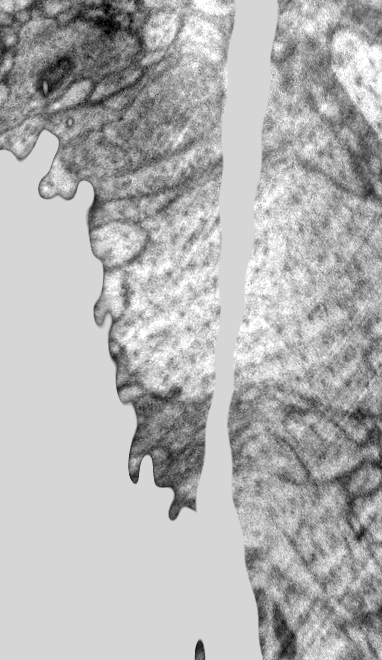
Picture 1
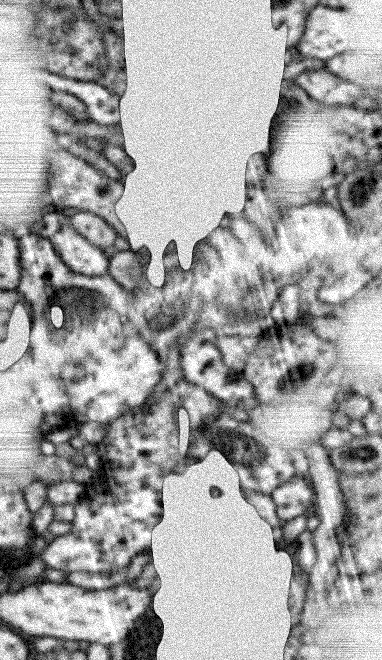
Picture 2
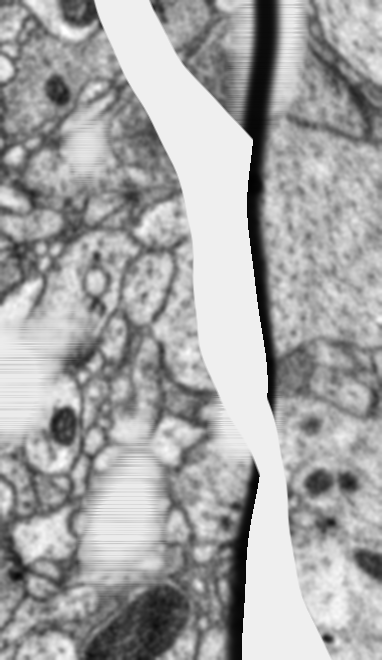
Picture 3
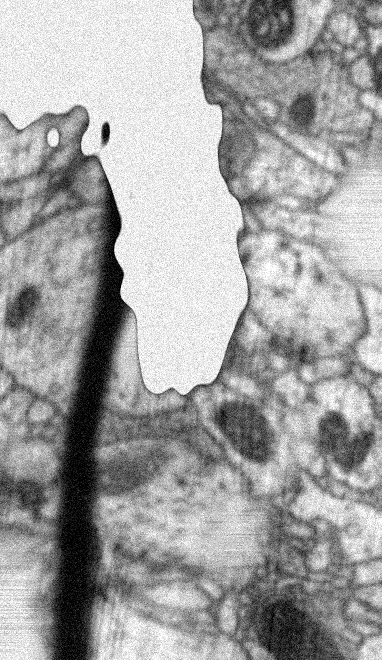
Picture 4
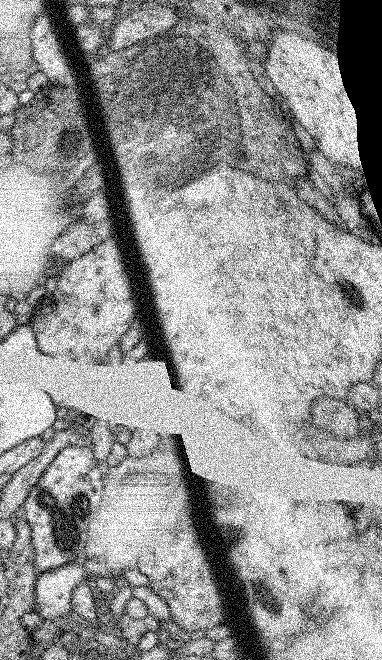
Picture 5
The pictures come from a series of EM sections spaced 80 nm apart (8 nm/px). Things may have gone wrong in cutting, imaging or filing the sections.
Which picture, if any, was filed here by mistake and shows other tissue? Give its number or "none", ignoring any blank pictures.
2

